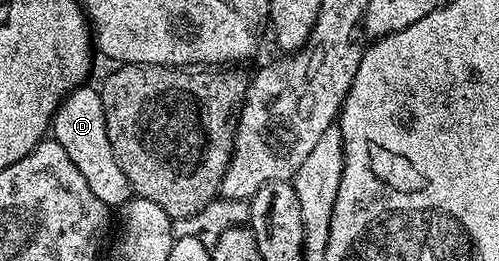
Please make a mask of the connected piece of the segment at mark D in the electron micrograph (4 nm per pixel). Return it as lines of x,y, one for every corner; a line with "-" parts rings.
79,85
67,91
51,118
49,131
59,142
61,149
69,153
69,161
77,165
89,189
93,189
93,194
100,201
105,201
107,207
118,209
127,198
132,198
133,192
125,173
121,173
121,165
117,165
111,152
105,129
105,109
101,105
99,92
94,86
92,88
83,86
87,85

